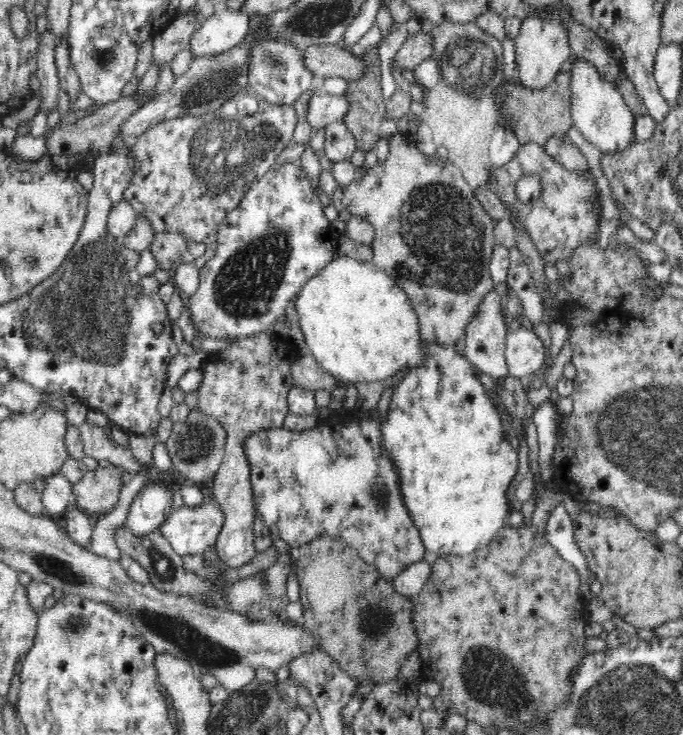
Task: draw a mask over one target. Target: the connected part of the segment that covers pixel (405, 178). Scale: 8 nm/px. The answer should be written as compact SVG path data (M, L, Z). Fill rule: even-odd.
M402 133L392 134L388 140L390 156L384 164L376 163L372 167L372 172L368 172L362 182L350 183L346 186L338 187L332 194L332 204L338 211L348 210L352 215L364 217L374 229L375 239L371 244L373 250L372 263L382 269L394 281L400 289L408 296L411 306L414 308L415 315L418 316L419 332L421 338L427 344L438 344L442 347L454 346L455 342L465 337L466 326L470 324L470 320L474 320L474 316L478 316L478 307L482 306L482 300L494 290L494 283L490 274L489 264L493 253L493 248L496 245L494 236L495 221L488 215L480 201L476 198L474 191L470 189L468 183L462 175L462 169L458 168L451 162L444 162L437 153L434 158L426 158L422 152L418 151L415 141L406 142L406 135Z

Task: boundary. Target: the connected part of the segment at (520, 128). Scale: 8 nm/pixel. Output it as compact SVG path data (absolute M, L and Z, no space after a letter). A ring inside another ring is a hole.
M571 70L560 72L555 79L542 90L531 90L524 88L519 81L514 81L512 86L506 88L506 96L503 99L503 122L507 122L513 128L519 144L526 144L527 141L534 141L542 147L546 142L556 136L568 132L573 125L571 117L571 99L570 93Z

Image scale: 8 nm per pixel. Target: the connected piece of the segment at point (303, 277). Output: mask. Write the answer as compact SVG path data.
M284 163L267 171L258 182L249 188L249 191L242 197L239 206L234 208L232 212L229 212L226 218L222 220L222 224L218 226L215 255L199 270L200 286L196 294L190 296L190 318L197 330L197 334L204 338L249 339L250 336L269 331L276 324L277 320L285 314L288 303L296 298L299 290L306 284L306 280L310 280L320 268L323 268L328 261L332 260L334 253L337 252L341 235L327 219L323 211L323 205L320 203L320 199L318 199L318 195L314 191L312 180L308 177L301 164Z

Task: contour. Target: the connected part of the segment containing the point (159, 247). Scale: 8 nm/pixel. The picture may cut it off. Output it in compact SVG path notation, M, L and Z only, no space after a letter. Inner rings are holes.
M160 232L155 234L150 252L157 262L158 268L172 270L181 261L182 254L188 250L188 239L177 232Z

